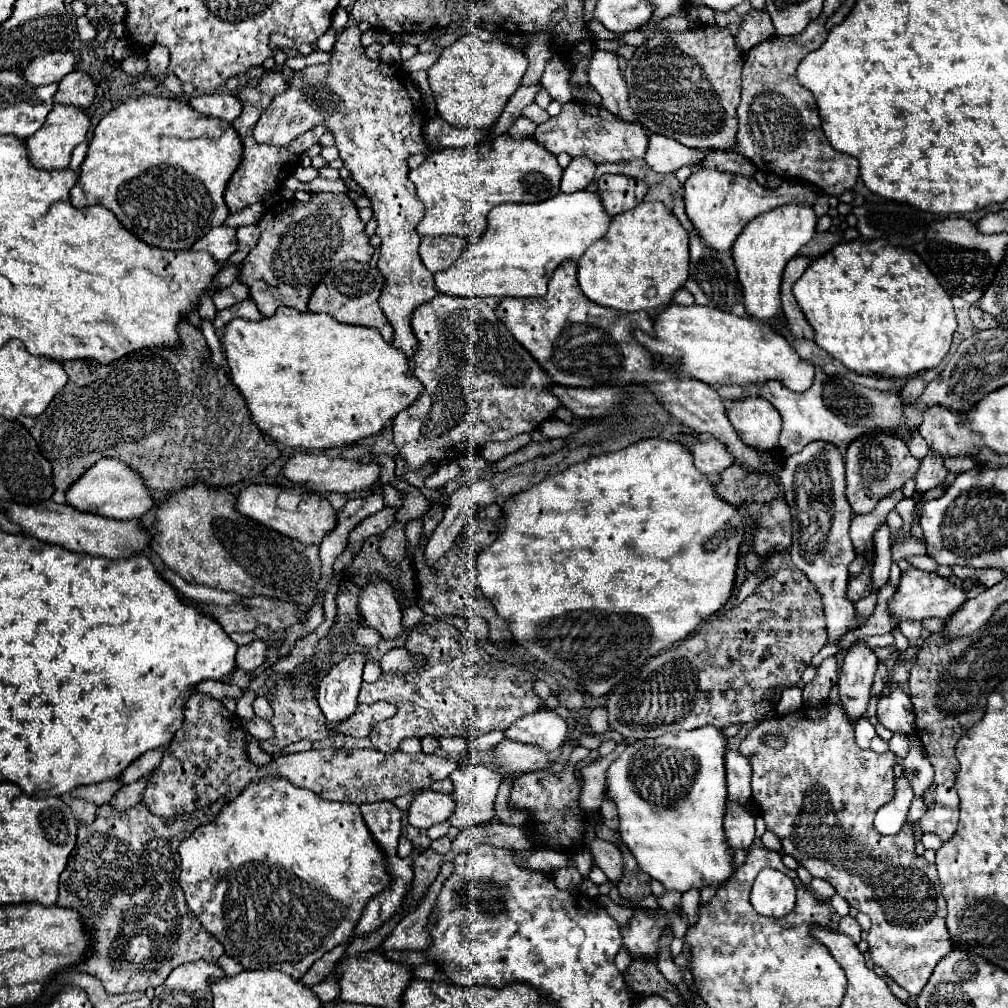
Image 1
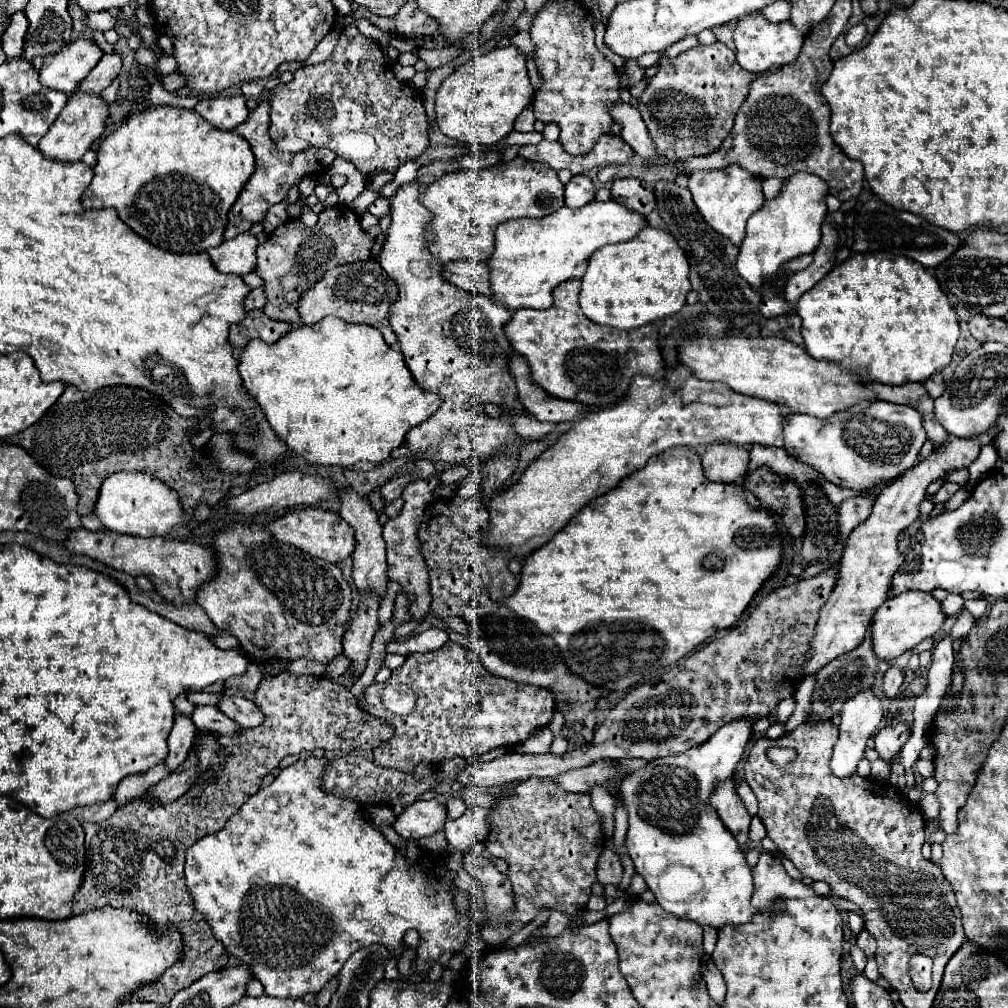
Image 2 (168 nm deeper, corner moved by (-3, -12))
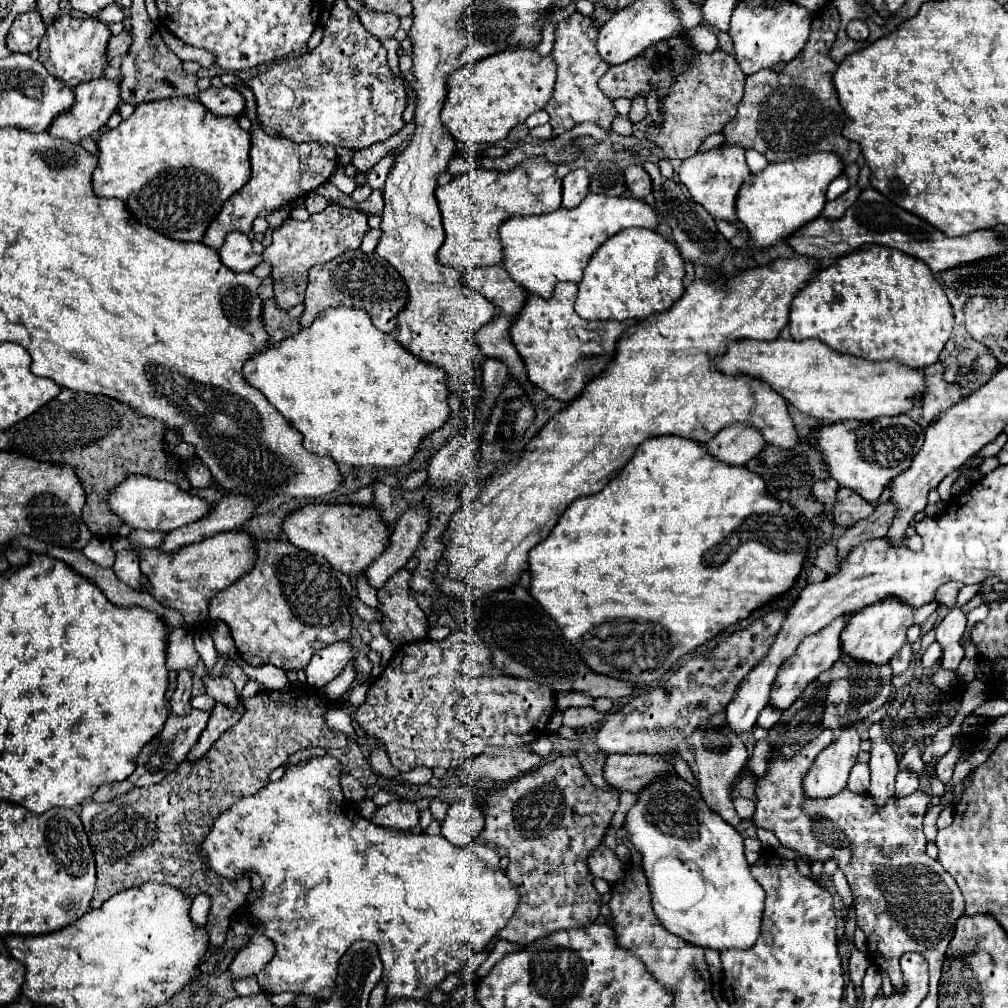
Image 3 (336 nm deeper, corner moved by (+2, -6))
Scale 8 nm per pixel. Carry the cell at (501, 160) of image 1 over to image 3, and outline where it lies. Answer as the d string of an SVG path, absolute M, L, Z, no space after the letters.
M533 156L509 172L473 168L461 176L455 176L445 186L437 186L435 198L439 202L445 228L445 242L439 250L439 262L453 268L499 264L503 250L497 228L503 220L525 214L545 214L561 206L561 178L555 168L557 164L551 164L543 156Z

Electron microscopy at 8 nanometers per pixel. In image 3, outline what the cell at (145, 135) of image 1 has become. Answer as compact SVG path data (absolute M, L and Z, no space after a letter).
M187 96L183 98L167 98L167 100L153 100L153 102L145 102L145 104L139 104L137 110L133 112L131 118L123 120L117 128L113 130L107 130L105 134L101 134L99 142L97 142L97 148L99 148L99 162L97 162L97 168L91 176L91 182L93 182L93 192L101 198L119 198L125 202L127 210L131 212L131 216L141 222L143 226L149 226L153 228L155 232L167 236L167 238L173 238L173 240L181 240L181 242L201 242L209 224L213 222L213 218L221 212L221 206L225 204L225 200L229 200L239 188L243 188L251 176L251 164L249 164L249 134L245 130L239 128L237 124L237 118L219 118L219 116L213 116L209 110L205 110L205 106L201 106L199 100L189 100Z

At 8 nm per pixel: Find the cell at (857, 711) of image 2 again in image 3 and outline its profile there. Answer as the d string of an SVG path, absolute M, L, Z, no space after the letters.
M859 722L843 726L835 742L831 742L815 758L811 770L805 776L805 794L811 798L825 798L841 792L847 786L849 770L857 762L861 736L857 730Z

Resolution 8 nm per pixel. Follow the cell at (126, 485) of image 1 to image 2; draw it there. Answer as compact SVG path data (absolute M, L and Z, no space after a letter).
M118 472L108 476L100 490L96 516L112 532L142 538L166 536L172 532L172 528L186 524L186 516L176 490L144 472Z

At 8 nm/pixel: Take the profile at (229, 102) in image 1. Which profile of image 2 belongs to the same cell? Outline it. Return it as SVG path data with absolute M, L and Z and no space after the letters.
M208 96L202 98L194 110L220 130L234 130L248 118L244 96Z

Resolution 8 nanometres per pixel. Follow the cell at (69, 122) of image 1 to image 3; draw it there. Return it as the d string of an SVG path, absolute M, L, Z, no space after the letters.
M97 78L91 82L77 84L73 88L73 92L75 92L73 106L69 110L65 110L65 114L57 116L57 122L53 122L53 126L49 126L49 134L53 134L53 138L63 138L63 140L69 140L73 144L79 144L81 138L99 132L107 124L109 116L117 110L117 106L119 106L119 82Z

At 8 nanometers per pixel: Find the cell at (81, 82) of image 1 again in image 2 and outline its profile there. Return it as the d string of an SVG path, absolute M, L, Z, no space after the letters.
M112 52L112 54L104 54L100 64L84 78L84 82L80 84L80 88L76 92L90 92L90 94L100 94L106 86L110 86L110 82L118 76L122 68L122 58L120 54Z

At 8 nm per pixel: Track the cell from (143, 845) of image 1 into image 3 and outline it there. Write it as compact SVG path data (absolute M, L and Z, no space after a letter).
M291 686L285 690L263 690L245 700L241 720L225 730L203 758L181 762L177 770L149 788L133 788L107 804L83 804L81 822L97 866L91 908L99 908L117 892L145 882L173 886L183 894L207 894L211 898L209 922L205 926L209 950L203 962L221 952L229 930L229 916L245 902L251 884L247 880L229 882L217 876L197 858L197 848L219 814L237 802L237 798L259 792L269 782L269 772L287 764L293 752L309 746L347 746L349 736L329 728L325 722L325 712L331 704L333 702L329 702L321 690L317 690L317 694Z

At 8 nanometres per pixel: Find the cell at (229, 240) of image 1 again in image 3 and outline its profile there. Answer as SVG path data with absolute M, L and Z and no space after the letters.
M241 232L227 234L219 250L219 256L221 256L221 262L233 272L251 272L257 264L261 264L261 256L253 252L251 240L247 238L247 234L241 234Z

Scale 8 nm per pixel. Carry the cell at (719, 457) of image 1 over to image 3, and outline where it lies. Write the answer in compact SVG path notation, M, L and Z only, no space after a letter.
M731 424L707 442L707 452L729 466L743 466L765 446L761 434L747 424Z

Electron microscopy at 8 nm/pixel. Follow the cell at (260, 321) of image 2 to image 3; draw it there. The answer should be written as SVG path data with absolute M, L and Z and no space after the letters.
M263 300L263 326L269 336L269 342L275 344L283 340L285 336L291 336L299 332L299 316L303 312L303 306L295 306L289 310L279 310L275 306L275 300Z

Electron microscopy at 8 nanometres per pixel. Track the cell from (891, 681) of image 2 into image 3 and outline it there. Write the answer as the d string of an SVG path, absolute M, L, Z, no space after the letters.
M907 642L907 644L905 644L905 646L891 658L891 662L889 662L893 674L897 676L897 674L905 672L907 666L909 666L909 662L911 662L911 658L913 658L913 652L911 652L911 644Z

